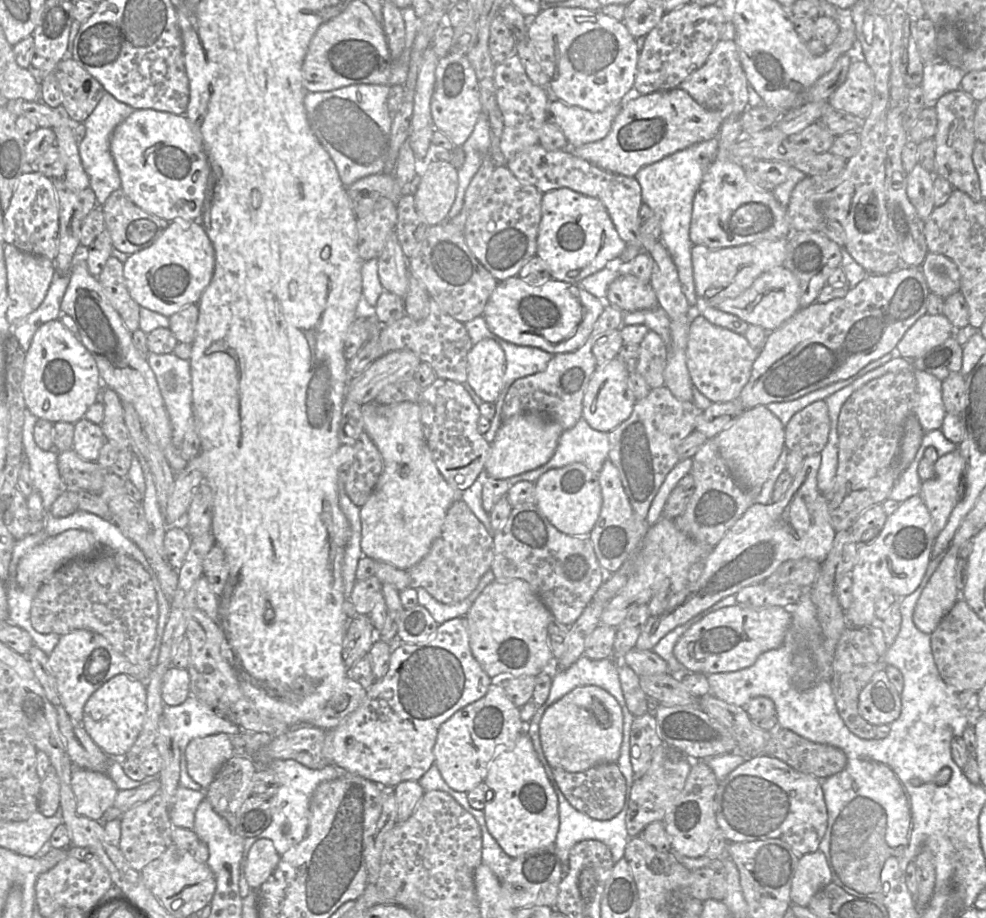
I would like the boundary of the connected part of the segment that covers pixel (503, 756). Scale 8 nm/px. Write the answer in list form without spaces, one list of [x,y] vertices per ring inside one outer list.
[[[522,733],[510,750],[498,754],[492,760],[483,783],[491,791],[490,796],[487,795],[487,802],[482,810],[486,827],[509,857],[514,859],[555,842],[559,830],[558,796],[527,733]]]

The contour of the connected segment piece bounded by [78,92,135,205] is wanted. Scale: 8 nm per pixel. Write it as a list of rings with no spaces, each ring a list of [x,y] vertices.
[[[105,93],[96,108],[83,122],[86,133],[79,143],[79,156],[89,177],[89,187],[96,196],[97,203],[103,205],[110,194],[121,188],[121,179],[110,150],[111,137],[115,129],[134,112],[131,106],[119,102],[111,94]]]

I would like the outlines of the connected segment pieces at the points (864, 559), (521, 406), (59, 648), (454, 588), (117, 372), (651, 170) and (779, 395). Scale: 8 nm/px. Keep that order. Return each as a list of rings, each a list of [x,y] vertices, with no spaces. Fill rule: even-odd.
[[[916,495],[899,503],[898,508],[887,516],[877,537],[870,543],[856,546],[856,562],[850,573],[852,601],[845,611],[847,626],[861,629],[874,621],[875,603],[882,590],[889,590],[899,597],[913,593],[931,560],[933,542],[930,514],[922,499]]]
[[[605,303],[603,312],[583,346],[573,352],[555,354],[544,371],[515,380],[504,398],[502,421],[519,414],[535,413],[557,422],[564,431],[571,429],[582,418],[583,397],[590,378],[598,367],[592,353],[593,344],[599,336],[620,329],[624,325],[624,314]]]
[[[87,629],[74,630],[60,637],[56,647],[48,655],[48,670],[55,679],[62,706],[77,722],[82,720],[89,697],[112,677],[127,674],[142,681],[149,677],[147,668],[132,664],[104,636]]]
[[[462,499],[455,500],[429,553],[408,571],[409,587],[423,588],[443,604],[456,604],[477,587],[482,576],[490,570],[493,557],[492,534]]]
[[[79,246],[74,254],[69,270],[69,285],[61,301],[61,312],[69,315],[77,326],[77,336],[81,343],[94,357],[104,386],[115,390],[123,402],[129,402],[145,427],[148,436],[153,436],[161,448],[164,457],[168,460],[175,473],[185,469],[188,461],[181,455],[180,447],[174,445],[172,440],[172,426],[165,403],[160,392],[156,377],[149,366],[145,355],[140,352],[132,340],[132,332],[126,327],[119,313],[112,306],[97,278],[92,276],[85,264],[86,250]]]
[[[732,114],[722,121],[717,136],[693,144],[683,150],[672,153],[665,158],[641,168],[634,176],[641,186],[643,204],[648,205],[661,219],[661,241],[668,249],[677,269],[682,290],[690,307],[698,307],[698,297],[693,280],[691,251],[693,243],[689,230],[692,217],[694,196],[700,186],[704,172],[715,158],[718,143],[721,151],[728,151],[741,133],[741,115]]]
[[[901,267],[891,274],[867,275],[842,298],[827,303],[815,302],[799,308],[791,318],[775,330],[768,332],[753,363],[751,376],[738,400],[746,408],[772,402],[790,401],[833,383],[855,376],[869,363],[896,349],[906,331],[927,314],[930,295],[926,279],[916,267]]]

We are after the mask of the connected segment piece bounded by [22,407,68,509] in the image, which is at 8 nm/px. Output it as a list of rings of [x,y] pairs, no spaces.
[[[26,407],[22,444],[24,456],[30,467],[34,493],[41,496],[44,508],[48,509],[68,489],[59,473],[58,451],[43,450],[34,440],[33,429],[38,419]]]

